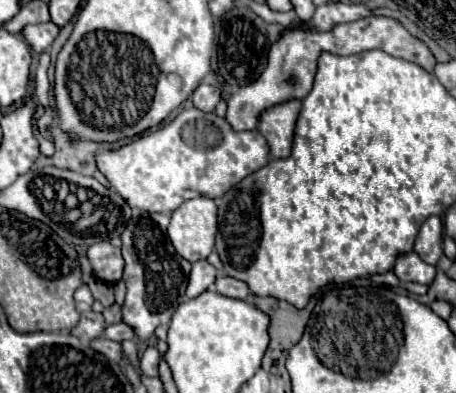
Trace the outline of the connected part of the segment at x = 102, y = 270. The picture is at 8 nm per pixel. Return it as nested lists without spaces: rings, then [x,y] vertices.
[[[95,243],[87,249],[87,257],[93,267],[93,275],[99,281],[107,285],[115,285],[117,281],[121,281],[125,261],[119,247],[113,247],[111,243]]]

